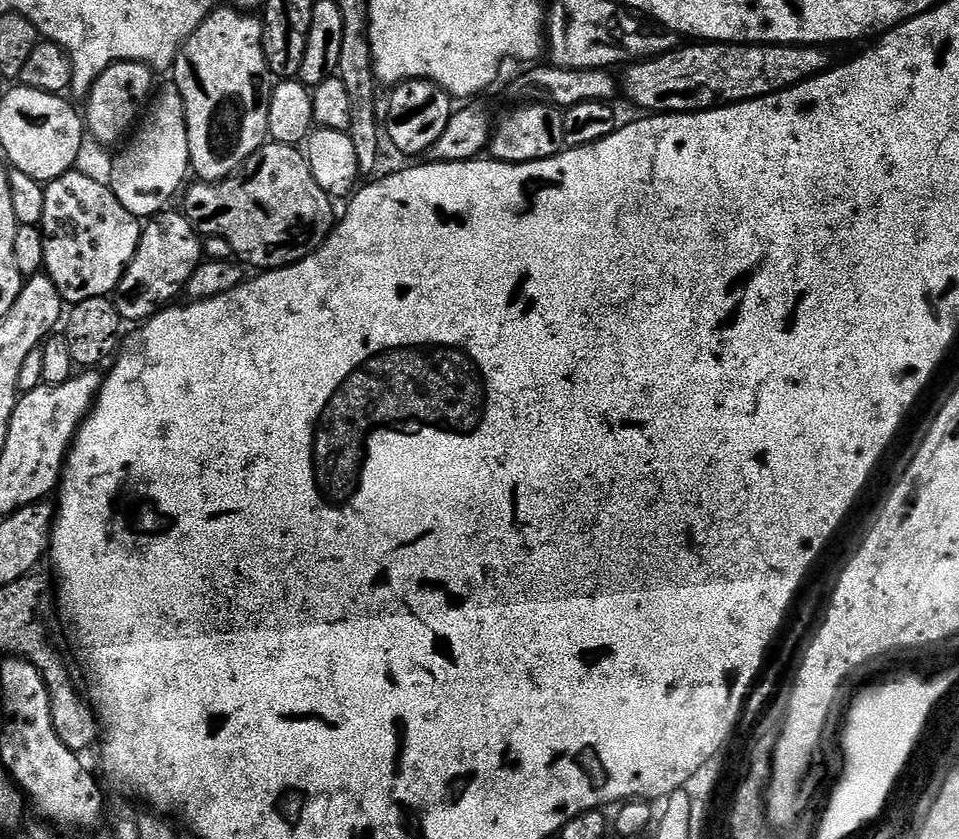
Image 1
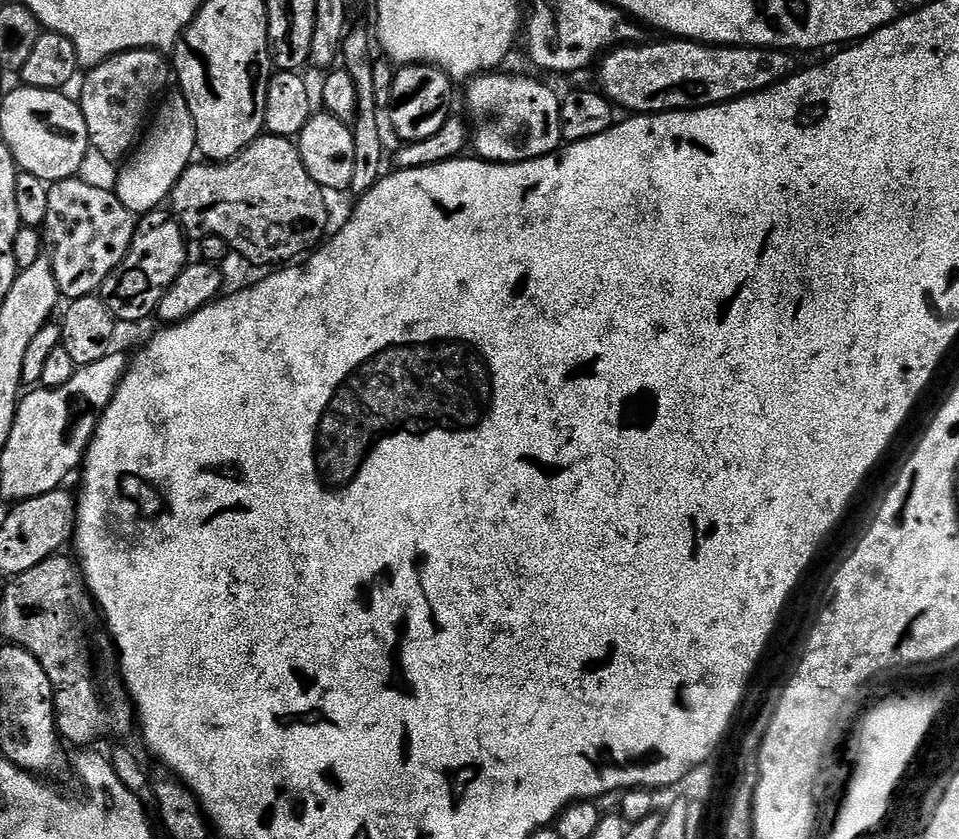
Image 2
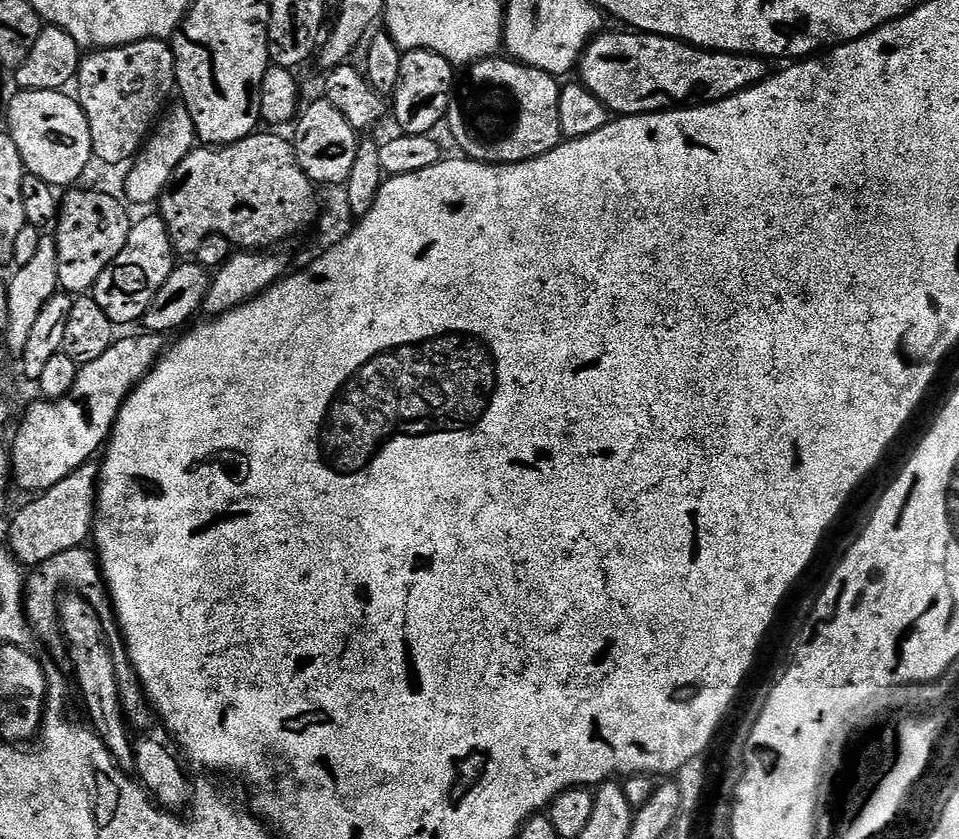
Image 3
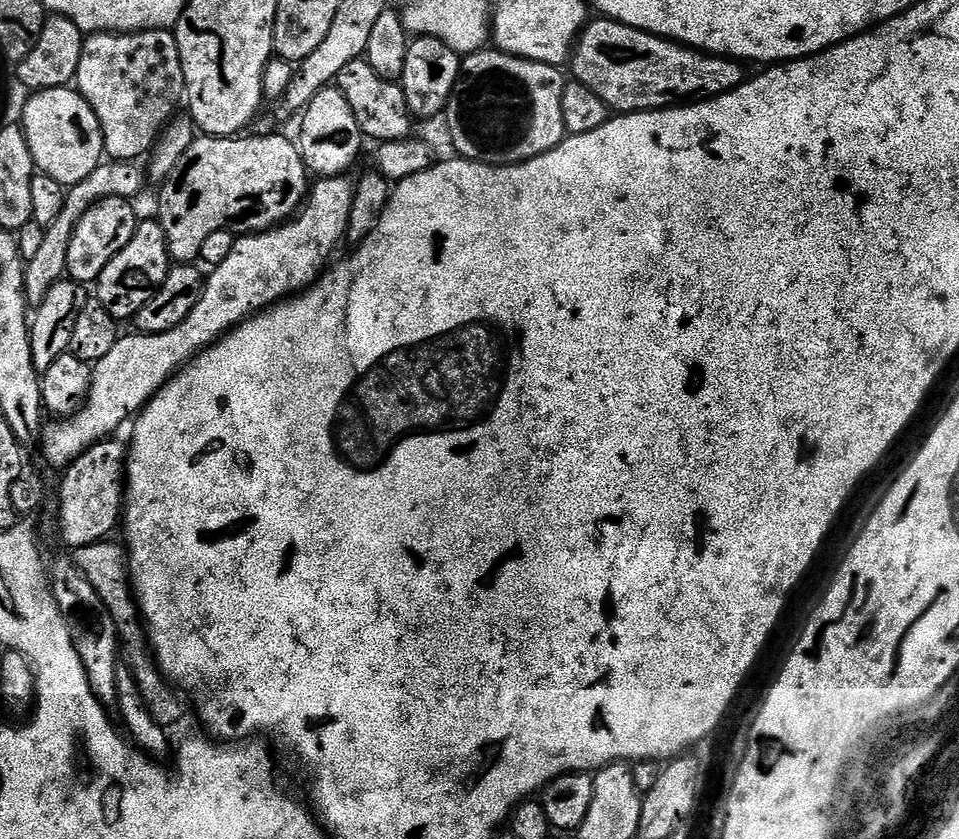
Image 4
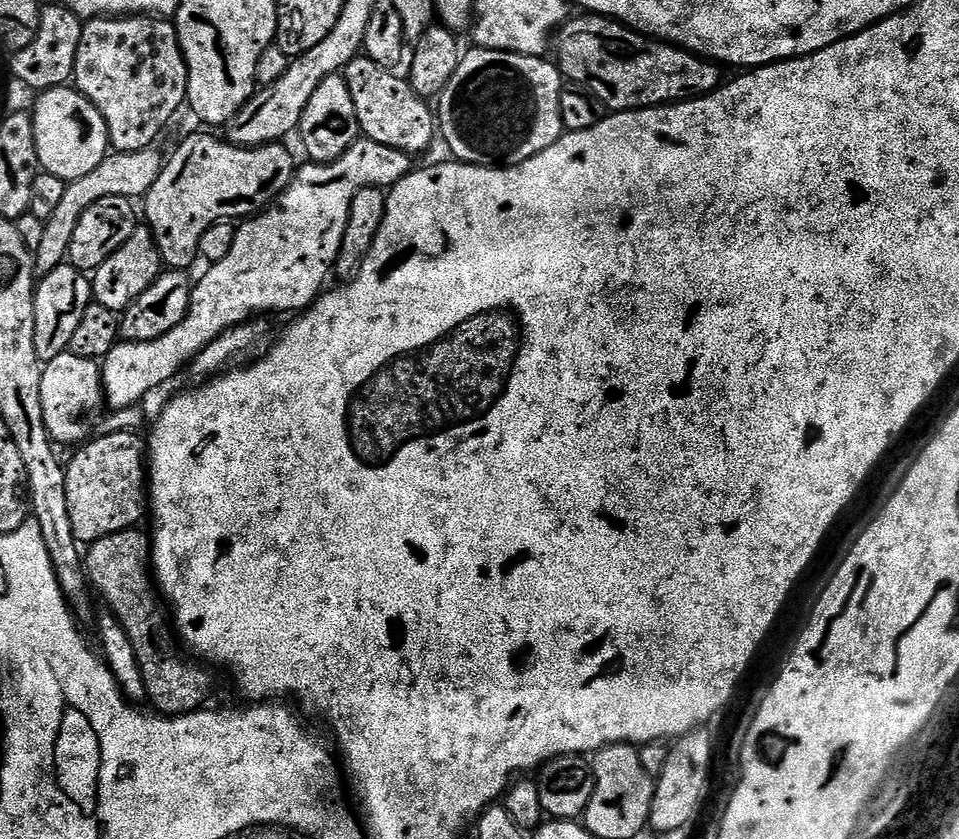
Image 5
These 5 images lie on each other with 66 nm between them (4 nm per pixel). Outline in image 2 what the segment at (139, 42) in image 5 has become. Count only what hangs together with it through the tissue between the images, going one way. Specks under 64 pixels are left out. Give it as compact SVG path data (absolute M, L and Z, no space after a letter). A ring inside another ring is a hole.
M139 48L109 56L98 66L87 69L88 77L80 88L78 103L82 118L86 118L88 143L95 155L97 152L104 160L123 161L137 147L154 105L169 87L168 79L171 81L174 76L169 57L167 60L164 56L167 55L163 51L154 48Z

